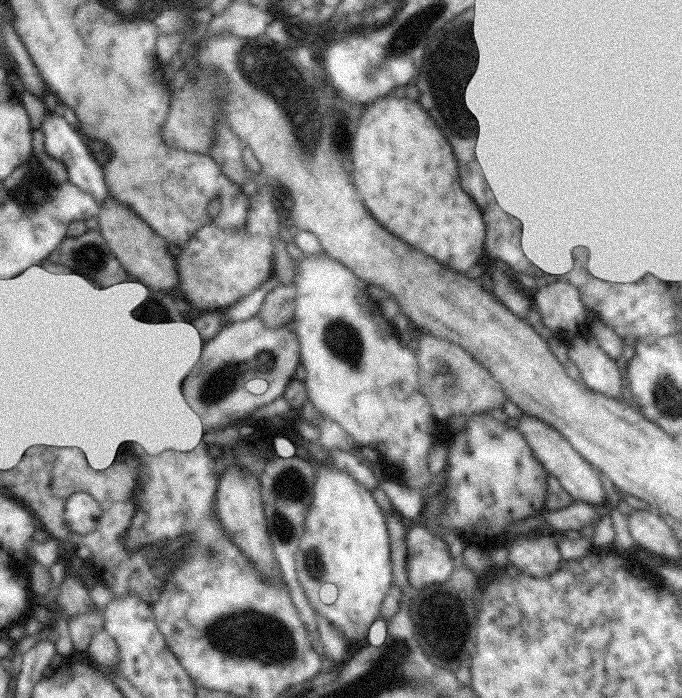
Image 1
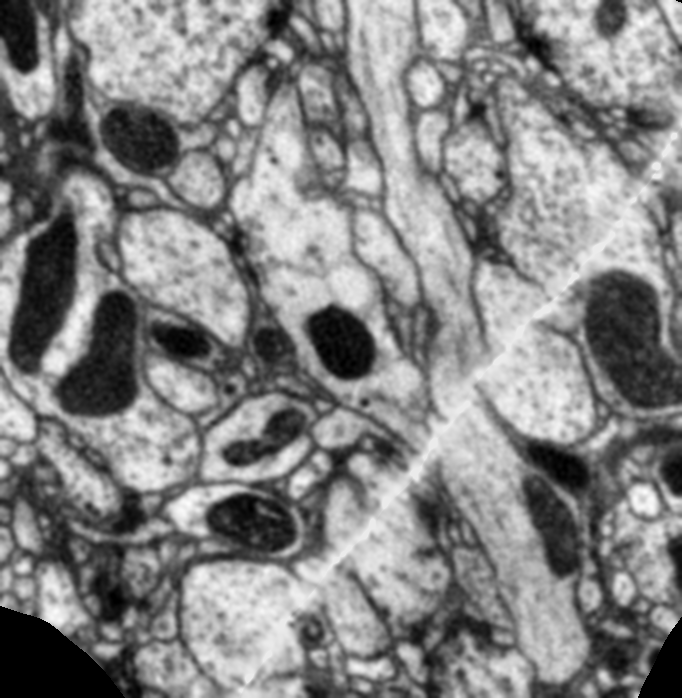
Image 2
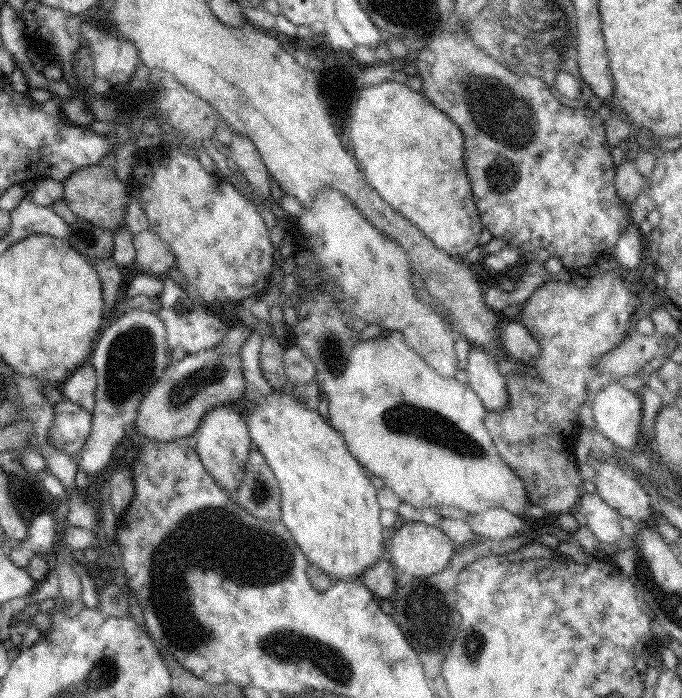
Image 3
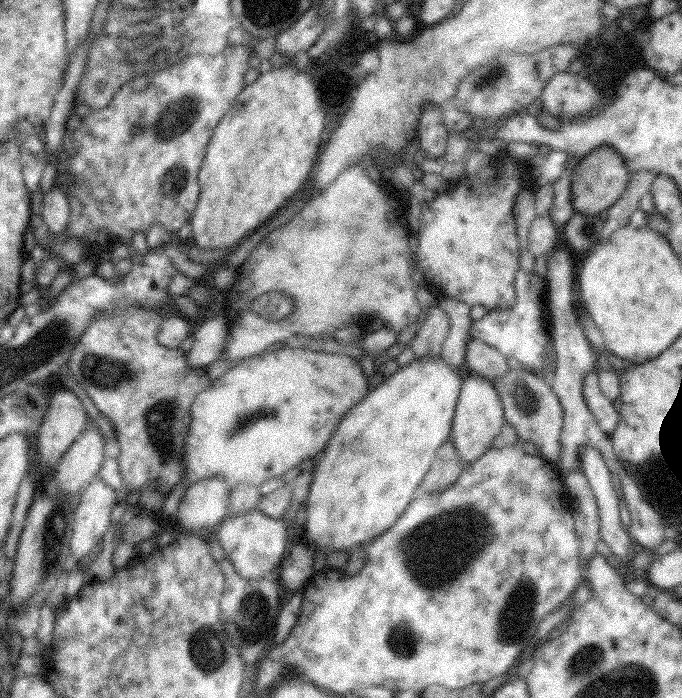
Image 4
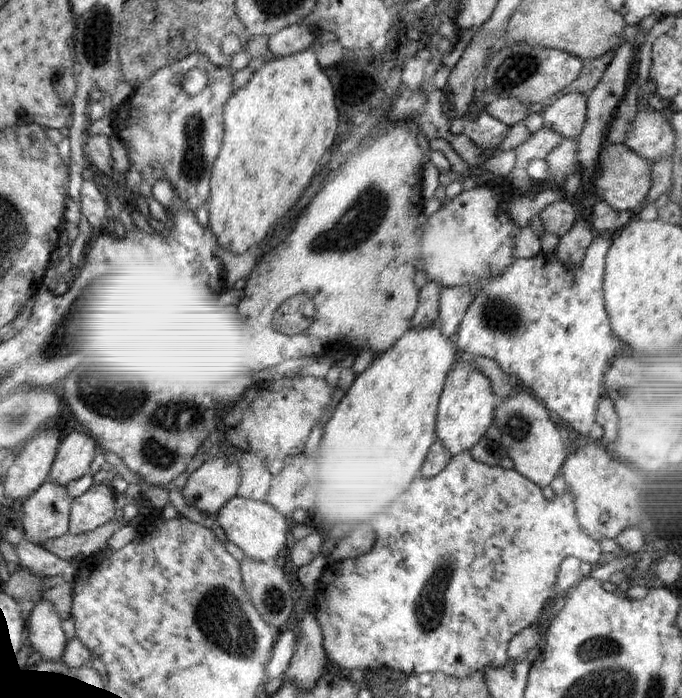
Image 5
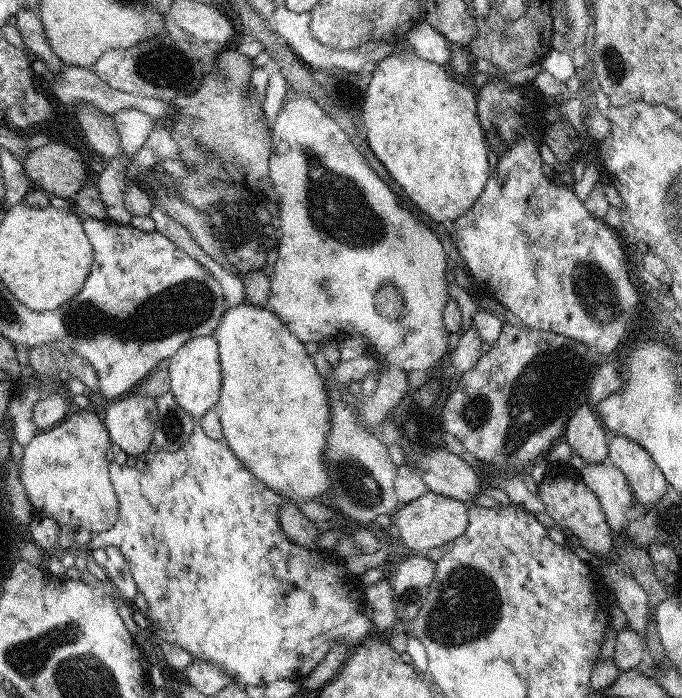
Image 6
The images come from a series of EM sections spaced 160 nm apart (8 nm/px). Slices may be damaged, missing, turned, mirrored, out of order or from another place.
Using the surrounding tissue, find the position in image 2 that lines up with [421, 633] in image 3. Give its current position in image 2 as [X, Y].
[125, 146]

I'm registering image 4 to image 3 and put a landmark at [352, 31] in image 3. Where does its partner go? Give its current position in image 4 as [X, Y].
[321, 26]

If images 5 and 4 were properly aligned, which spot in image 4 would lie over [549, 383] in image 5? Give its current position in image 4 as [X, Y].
[558, 372]

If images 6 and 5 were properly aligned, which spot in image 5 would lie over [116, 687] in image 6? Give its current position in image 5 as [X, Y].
[567, 697]

